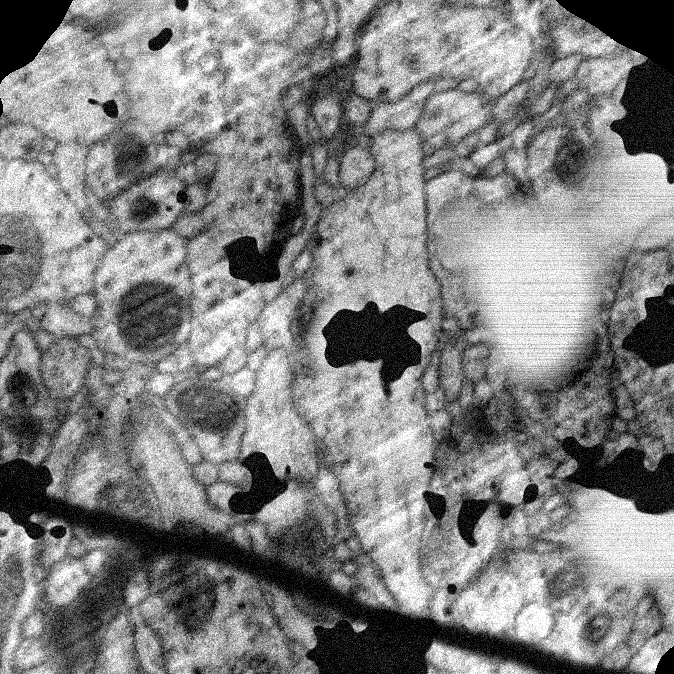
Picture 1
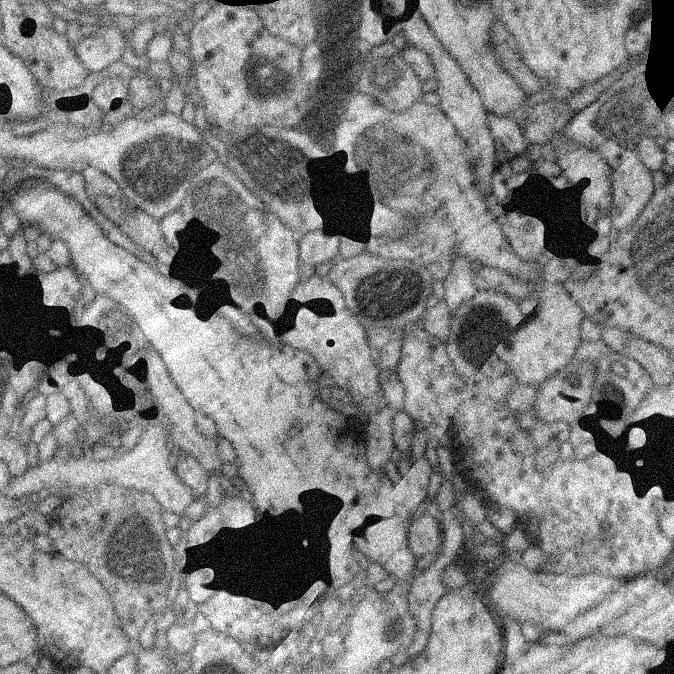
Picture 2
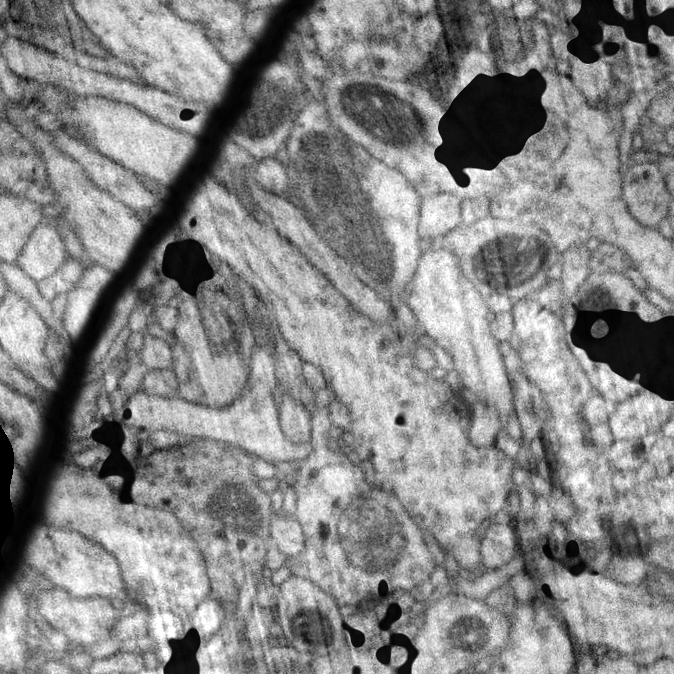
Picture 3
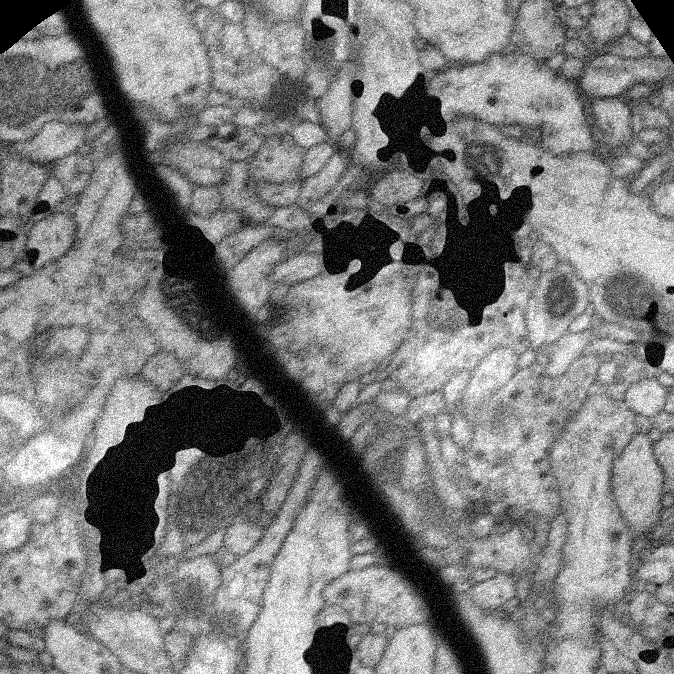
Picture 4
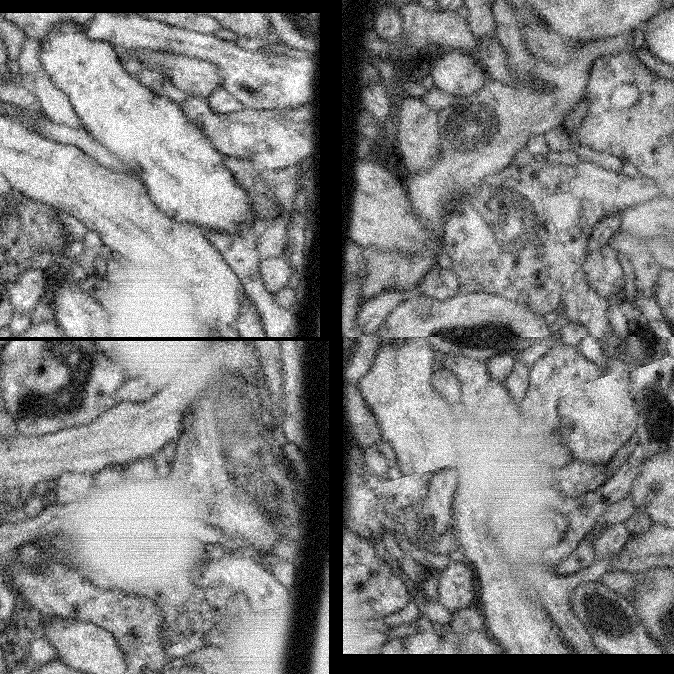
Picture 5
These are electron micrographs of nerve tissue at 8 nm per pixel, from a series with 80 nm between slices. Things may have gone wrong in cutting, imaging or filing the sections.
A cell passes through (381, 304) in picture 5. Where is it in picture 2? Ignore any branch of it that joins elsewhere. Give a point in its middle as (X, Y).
(317, 247)

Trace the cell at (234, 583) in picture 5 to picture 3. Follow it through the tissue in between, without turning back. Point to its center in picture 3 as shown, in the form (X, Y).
(288, 535)

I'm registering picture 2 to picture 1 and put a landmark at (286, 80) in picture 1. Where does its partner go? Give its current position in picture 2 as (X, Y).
(533, 558)

